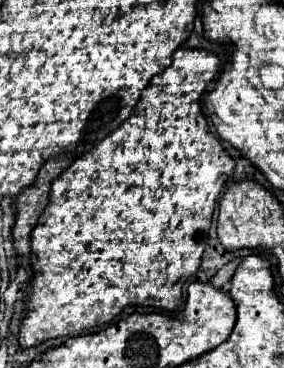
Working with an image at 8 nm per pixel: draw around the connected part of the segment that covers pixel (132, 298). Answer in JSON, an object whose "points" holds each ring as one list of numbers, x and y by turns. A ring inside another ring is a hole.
{"points":[[178,49,172,55,172,65,166,67,162,73,158,73,146,91,142,93,140,101,136,103,132,115,110,135,106,135,100,143,96,143,94,149,78,157,68,169,62,171,62,175,54,181,54,191,50,191,50,203,44,209,44,213,38,219,38,225,32,231,32,269,34,269,34,279,28,287,28,303,26,303,26,317,20,327,20,347,34,347,40,345,46,339,54,337,66,337,66,335,80,335,84,331,102,327,110,323,116,315,122,313,124,307,128,305,146,305,146,307,156,307,156,309,166,309,174,311,182,303,182,285,186,283,188,277,192,277,198,267,200,259,208,241,208,231,210,223,217,205,218,195,224,189,235,167,234,159,222,149,220,141,210,133,208,121,202,113,200,99,202,93,208,89,212,79,216,77,218,69,222,65,222,59,214,51,206,49]]}

